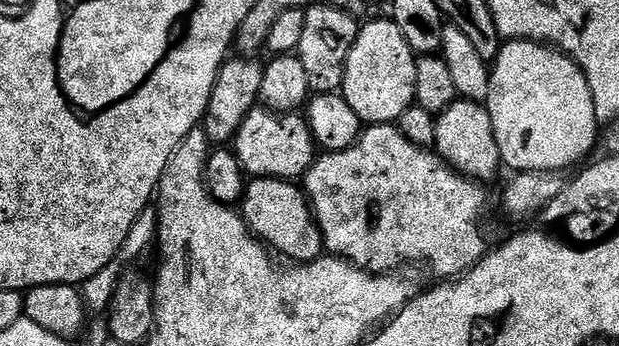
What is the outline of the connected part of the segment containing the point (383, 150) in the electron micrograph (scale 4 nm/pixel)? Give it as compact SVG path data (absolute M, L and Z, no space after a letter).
M397 124L363 128L358 142L339 153L315 156L304 178L304 192L322 232L327 254L349 261L368 273L389 274L401 261L427 265L438 279L457 279L488 252L482 234L486 193L481 184L456 172L437 152L410 142Z

